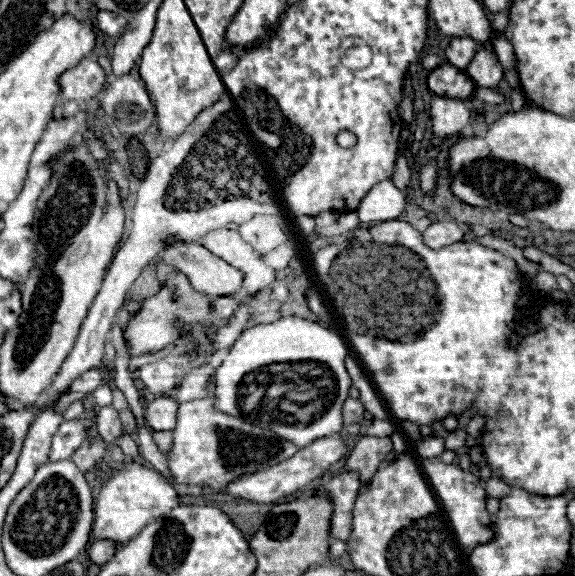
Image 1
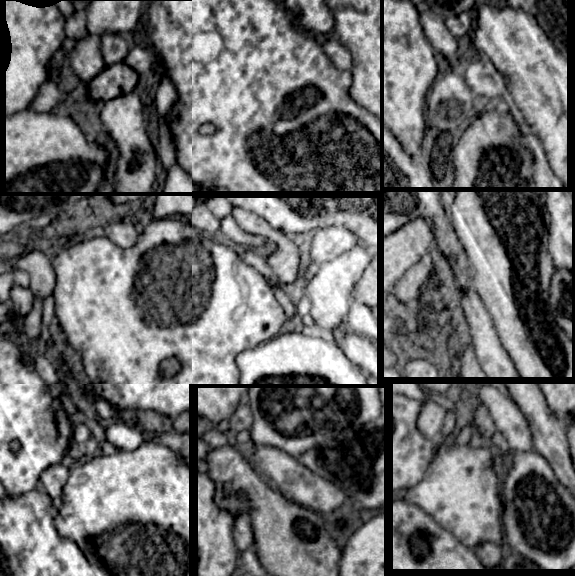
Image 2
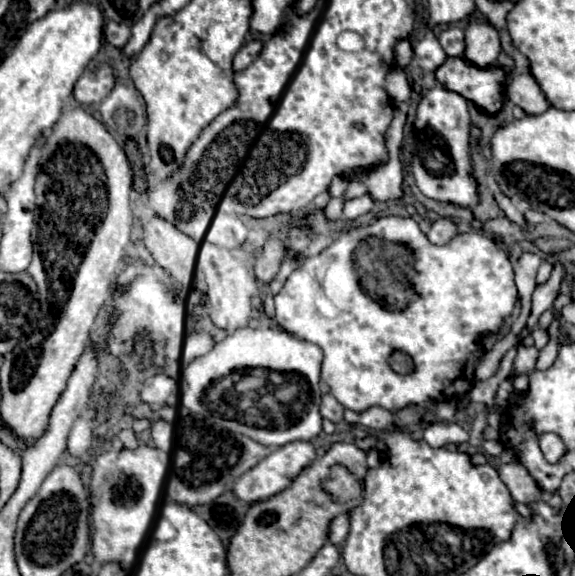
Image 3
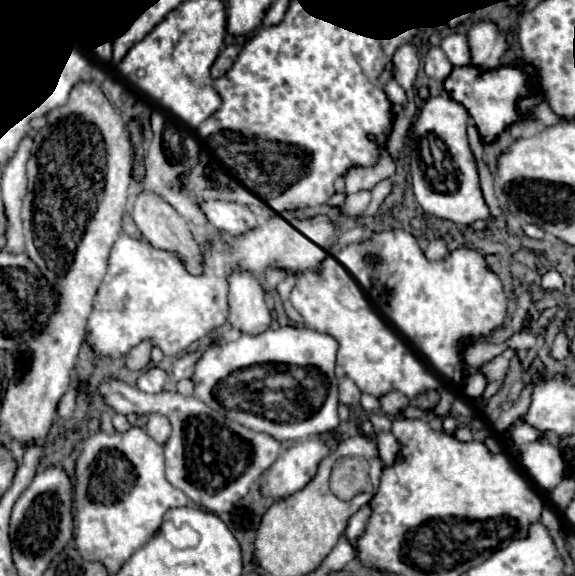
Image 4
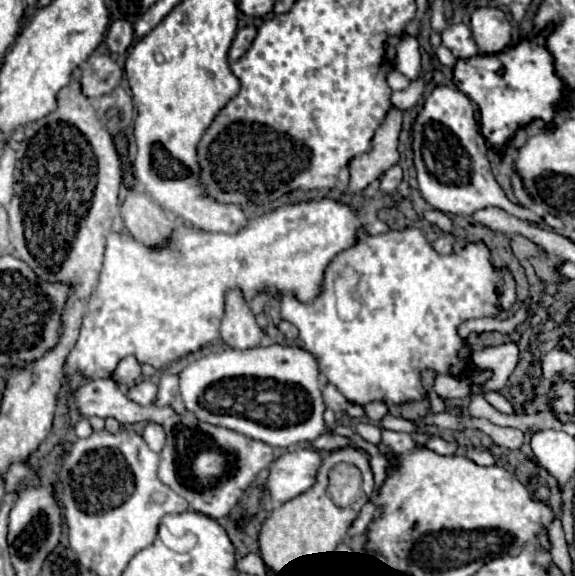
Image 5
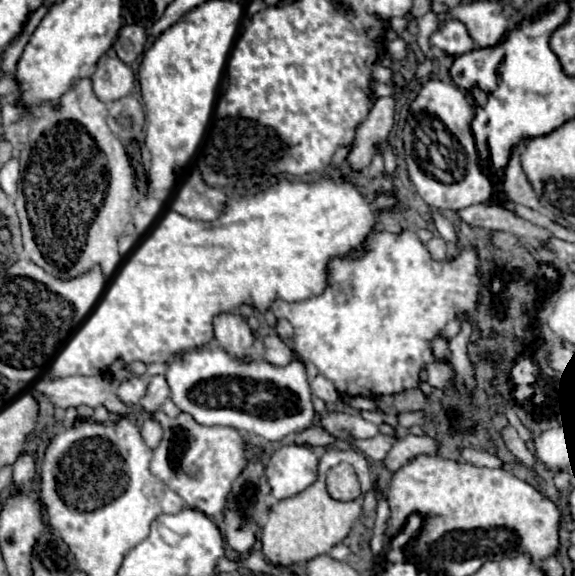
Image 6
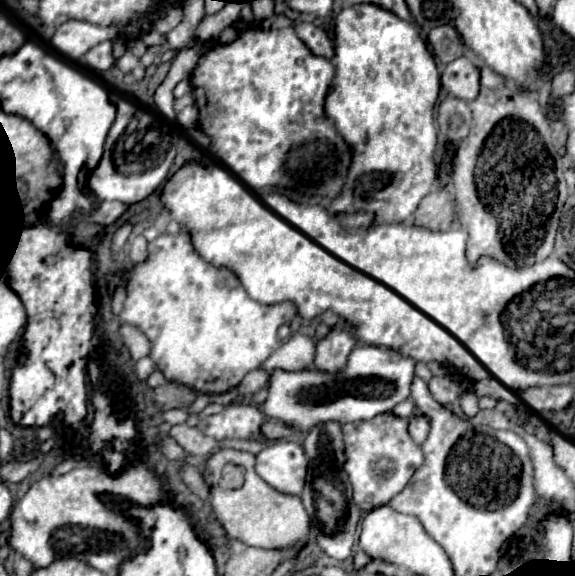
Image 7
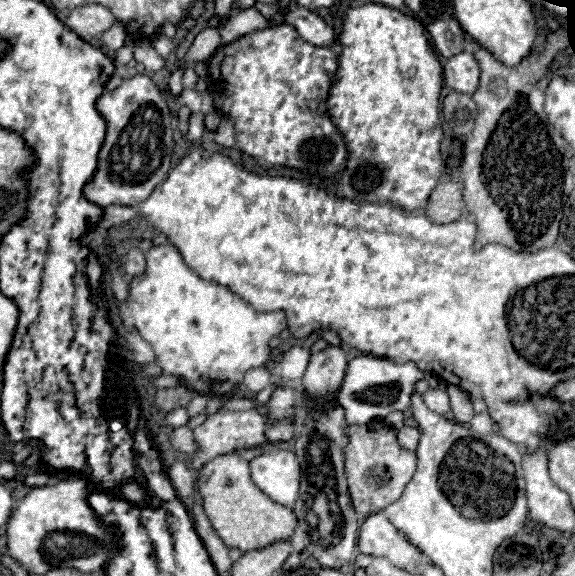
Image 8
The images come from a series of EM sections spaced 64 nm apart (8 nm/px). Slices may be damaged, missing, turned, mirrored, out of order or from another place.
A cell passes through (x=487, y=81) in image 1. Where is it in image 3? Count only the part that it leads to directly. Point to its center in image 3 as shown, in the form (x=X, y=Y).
(x=482, y=40)

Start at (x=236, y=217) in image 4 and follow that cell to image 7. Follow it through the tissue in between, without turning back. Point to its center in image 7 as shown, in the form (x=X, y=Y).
(x=385, y=86)

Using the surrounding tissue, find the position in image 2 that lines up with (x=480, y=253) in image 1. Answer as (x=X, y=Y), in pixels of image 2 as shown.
(x=83, y=252)

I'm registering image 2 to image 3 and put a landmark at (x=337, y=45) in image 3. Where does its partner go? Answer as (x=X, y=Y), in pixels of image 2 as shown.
(x=218, y=48)

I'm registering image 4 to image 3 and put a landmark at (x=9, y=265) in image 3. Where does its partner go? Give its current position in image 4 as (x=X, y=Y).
(x=6, y=253)

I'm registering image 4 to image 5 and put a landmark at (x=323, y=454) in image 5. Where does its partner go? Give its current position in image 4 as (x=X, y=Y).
(x=331, y=446)

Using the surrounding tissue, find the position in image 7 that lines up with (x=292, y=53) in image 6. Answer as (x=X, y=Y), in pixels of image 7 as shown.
(x=264, y=69)

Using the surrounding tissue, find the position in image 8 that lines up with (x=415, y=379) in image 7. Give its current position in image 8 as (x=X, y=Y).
(x=409, y=387)

